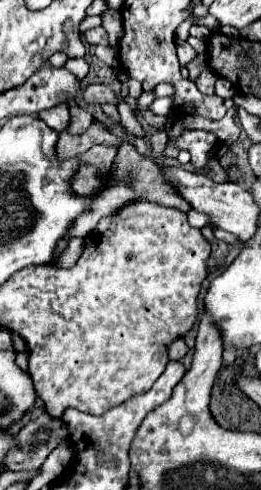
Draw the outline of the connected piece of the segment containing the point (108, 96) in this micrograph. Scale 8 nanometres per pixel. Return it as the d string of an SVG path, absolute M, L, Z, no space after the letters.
M87 85L83 91L81 91L81 99L85 101L85 103L119 103L117 99L115 99L115 95L113 95L113 89L111 87L107 87L107 85Z

